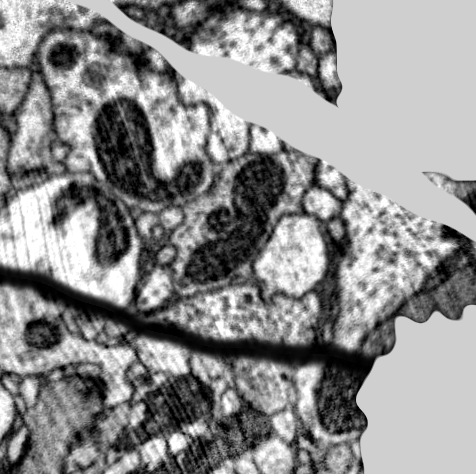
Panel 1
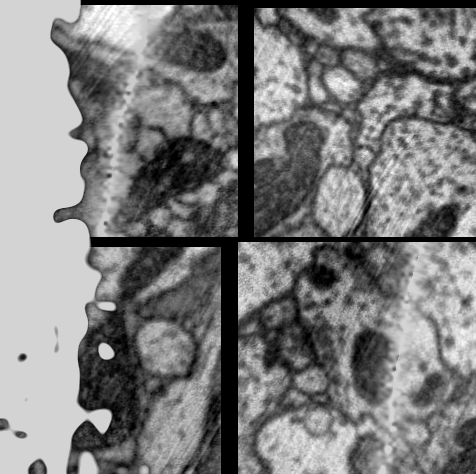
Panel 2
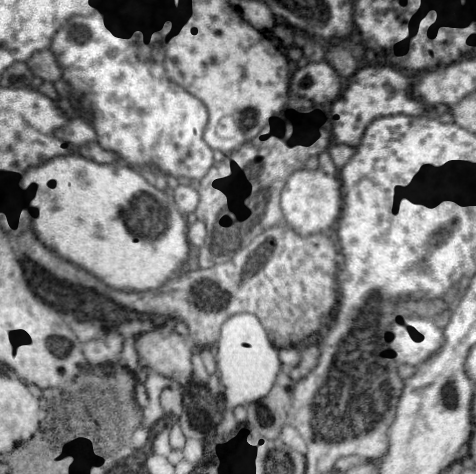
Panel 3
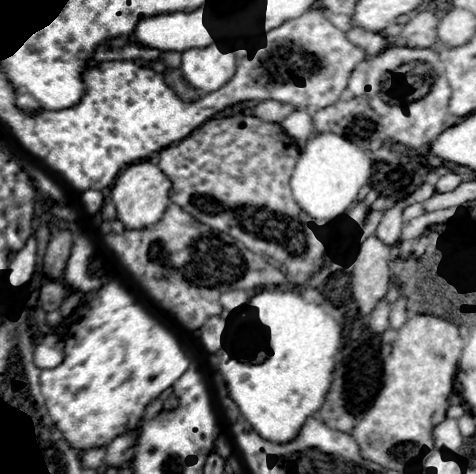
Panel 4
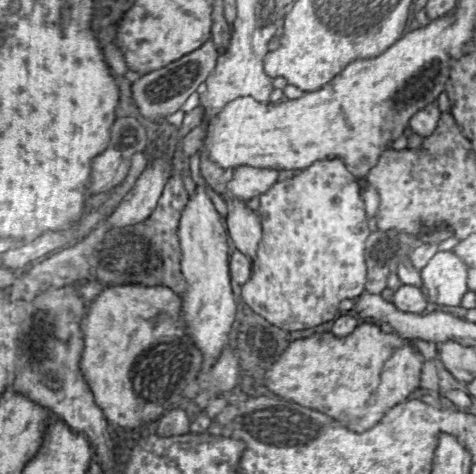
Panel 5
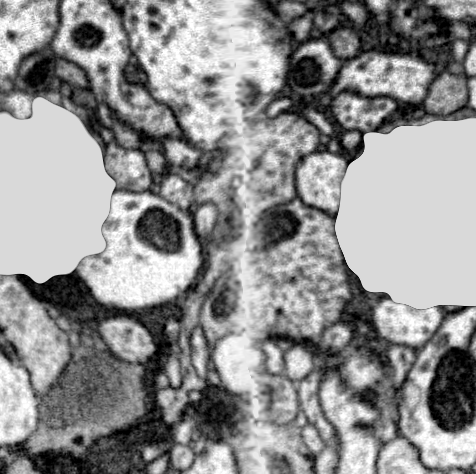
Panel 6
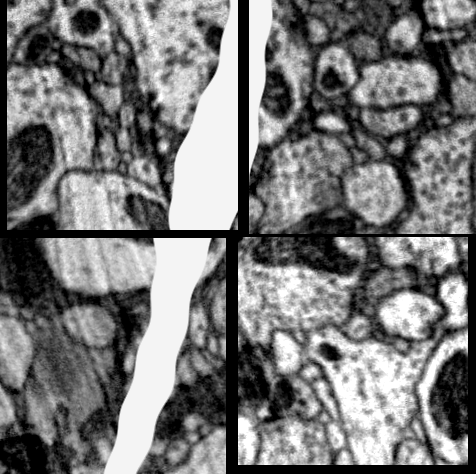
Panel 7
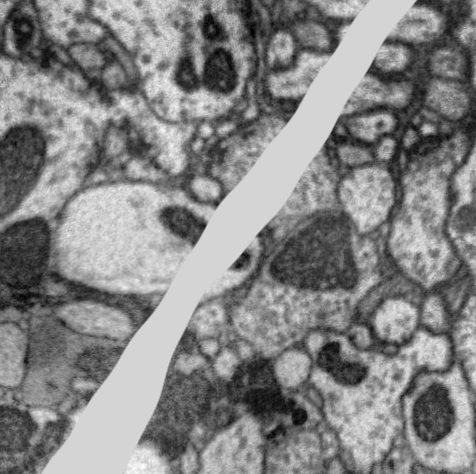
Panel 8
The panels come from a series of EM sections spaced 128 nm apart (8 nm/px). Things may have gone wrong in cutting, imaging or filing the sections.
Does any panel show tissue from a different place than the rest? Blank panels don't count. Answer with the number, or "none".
5

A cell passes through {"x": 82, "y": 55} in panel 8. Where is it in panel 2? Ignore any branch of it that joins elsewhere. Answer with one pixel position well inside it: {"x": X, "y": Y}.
{"x": 281, "y": 313}

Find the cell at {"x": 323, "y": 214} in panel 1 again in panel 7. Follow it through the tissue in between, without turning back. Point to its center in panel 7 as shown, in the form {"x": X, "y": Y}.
{"x": 396, "y": 149}

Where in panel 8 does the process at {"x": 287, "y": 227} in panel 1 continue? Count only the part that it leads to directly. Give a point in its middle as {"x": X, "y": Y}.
{"x": 368, "y": 193}

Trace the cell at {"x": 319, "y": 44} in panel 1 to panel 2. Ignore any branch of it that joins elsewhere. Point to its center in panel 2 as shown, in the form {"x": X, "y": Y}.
{"x": 328, "y": 57}

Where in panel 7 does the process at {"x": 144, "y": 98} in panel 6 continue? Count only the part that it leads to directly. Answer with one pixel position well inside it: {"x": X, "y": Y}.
{"x": 76, "y": 20}

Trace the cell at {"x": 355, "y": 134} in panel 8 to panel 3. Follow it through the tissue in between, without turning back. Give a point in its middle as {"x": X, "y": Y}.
{"x": 377, "y": 91}

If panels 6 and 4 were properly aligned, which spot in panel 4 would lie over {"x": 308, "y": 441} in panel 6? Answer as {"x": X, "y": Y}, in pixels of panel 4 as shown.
{"x": 360, "y": 73}

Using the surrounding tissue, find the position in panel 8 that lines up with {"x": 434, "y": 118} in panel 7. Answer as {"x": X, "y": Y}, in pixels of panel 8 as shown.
{"x": 423, "y": 124}

